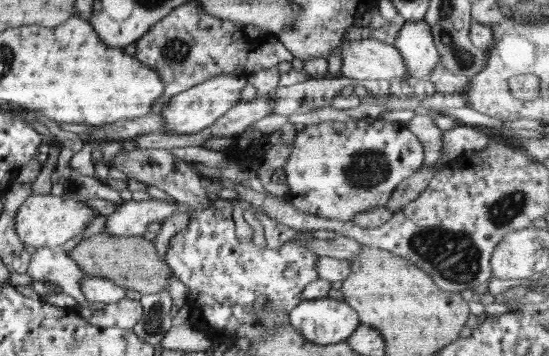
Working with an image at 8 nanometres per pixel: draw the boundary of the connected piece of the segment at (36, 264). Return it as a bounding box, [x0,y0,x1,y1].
[27,248,89,306]

